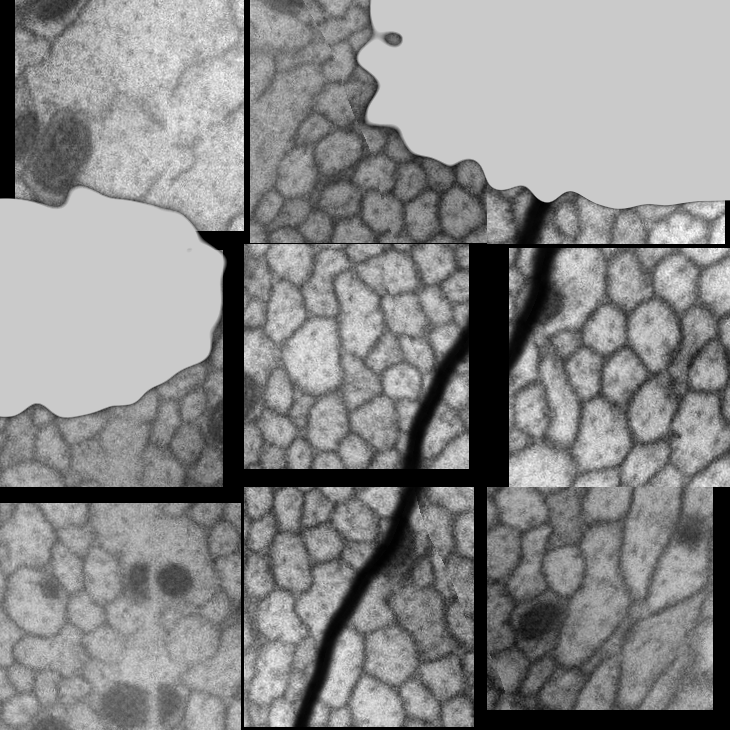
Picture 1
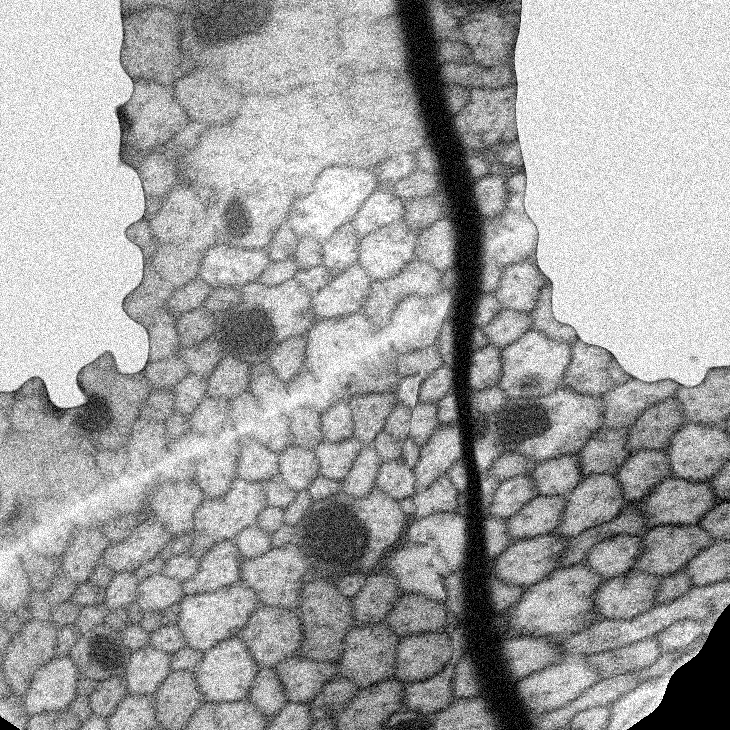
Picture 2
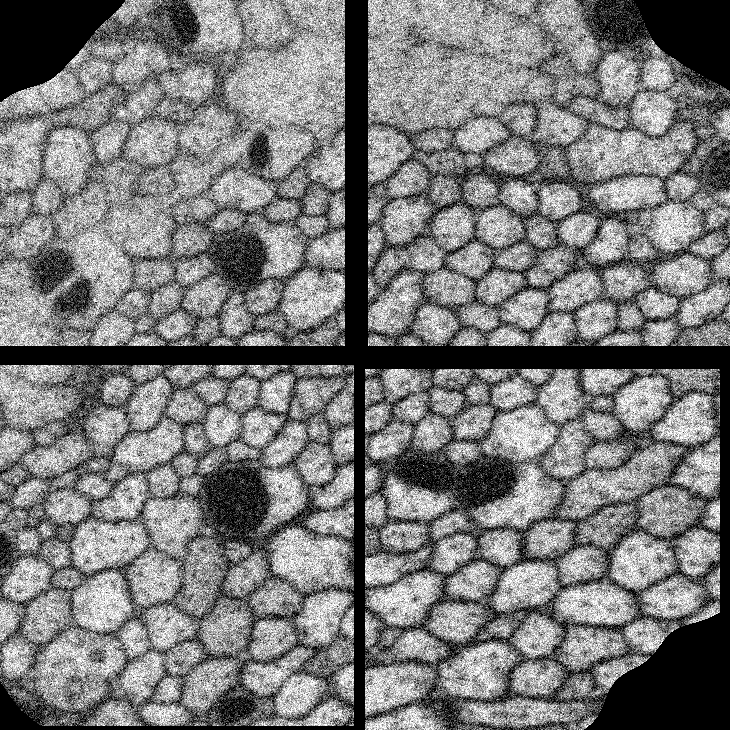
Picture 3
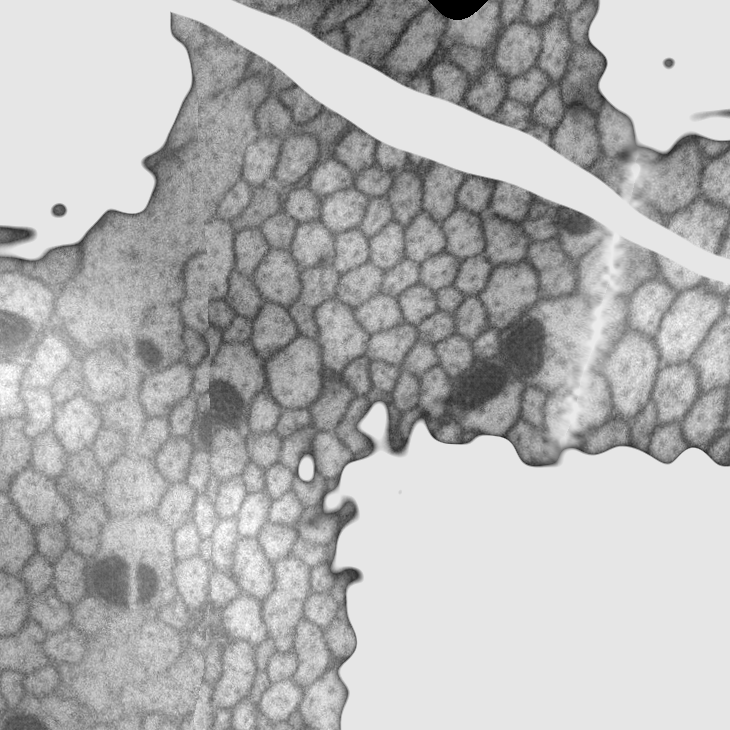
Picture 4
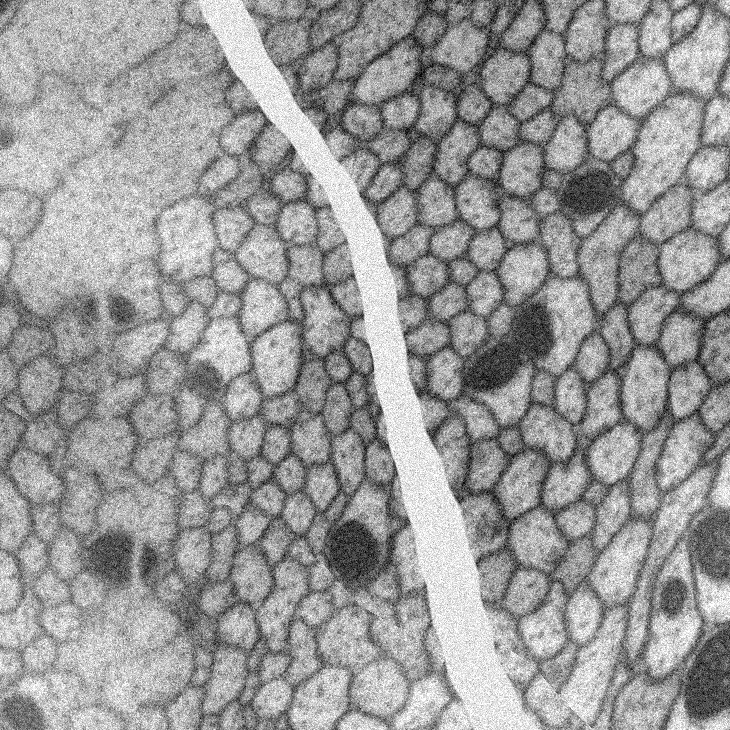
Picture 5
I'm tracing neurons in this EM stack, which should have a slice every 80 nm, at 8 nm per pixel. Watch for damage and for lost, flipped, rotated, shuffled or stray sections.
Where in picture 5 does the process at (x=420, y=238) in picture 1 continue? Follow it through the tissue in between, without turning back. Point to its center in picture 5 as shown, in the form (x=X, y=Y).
(x=399, y=214)

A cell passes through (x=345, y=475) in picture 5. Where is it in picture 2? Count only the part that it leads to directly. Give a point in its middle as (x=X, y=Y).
(x=361, y=480)

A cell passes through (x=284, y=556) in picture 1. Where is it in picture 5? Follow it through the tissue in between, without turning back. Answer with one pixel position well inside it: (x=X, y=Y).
(x=253, y=580)

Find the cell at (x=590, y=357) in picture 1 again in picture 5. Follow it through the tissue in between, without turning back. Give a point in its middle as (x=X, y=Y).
(x=572, y=390)

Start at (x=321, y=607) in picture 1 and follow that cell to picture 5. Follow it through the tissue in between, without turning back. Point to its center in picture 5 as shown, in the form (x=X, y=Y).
(x=278, y=614)

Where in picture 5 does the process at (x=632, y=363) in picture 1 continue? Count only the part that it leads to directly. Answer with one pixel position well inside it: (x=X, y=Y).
(x=606, y=410)

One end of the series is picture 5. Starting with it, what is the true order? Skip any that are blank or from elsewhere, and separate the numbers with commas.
5, 4, 3, 2, 1

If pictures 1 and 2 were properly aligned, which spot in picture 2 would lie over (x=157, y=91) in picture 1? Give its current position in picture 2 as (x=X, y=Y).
(x=360, y=16)

